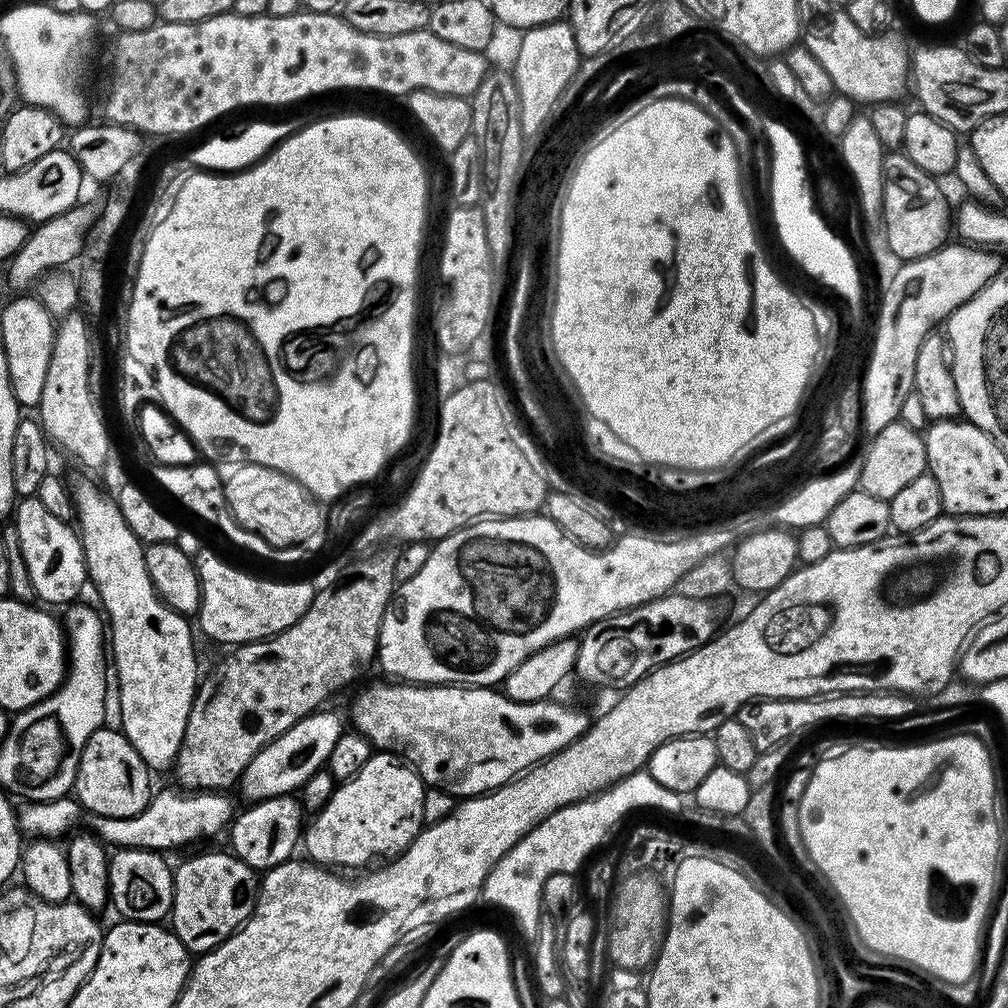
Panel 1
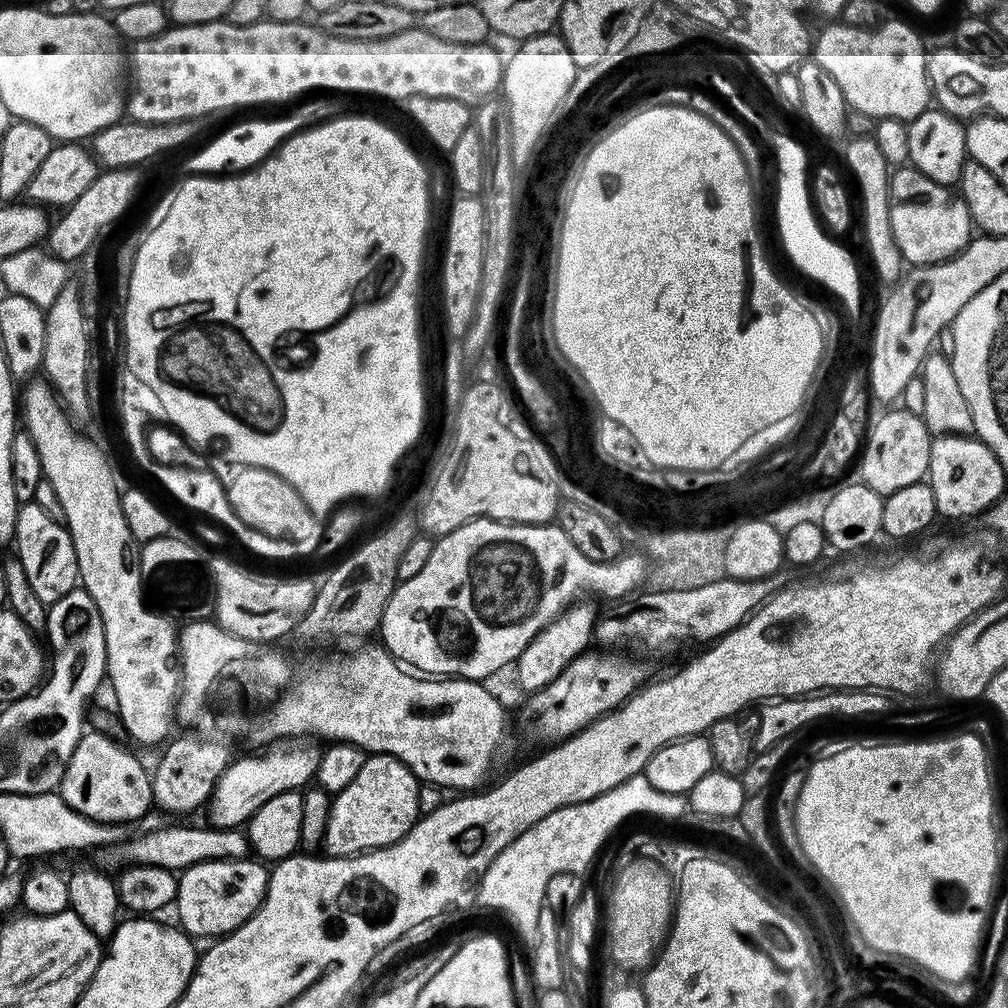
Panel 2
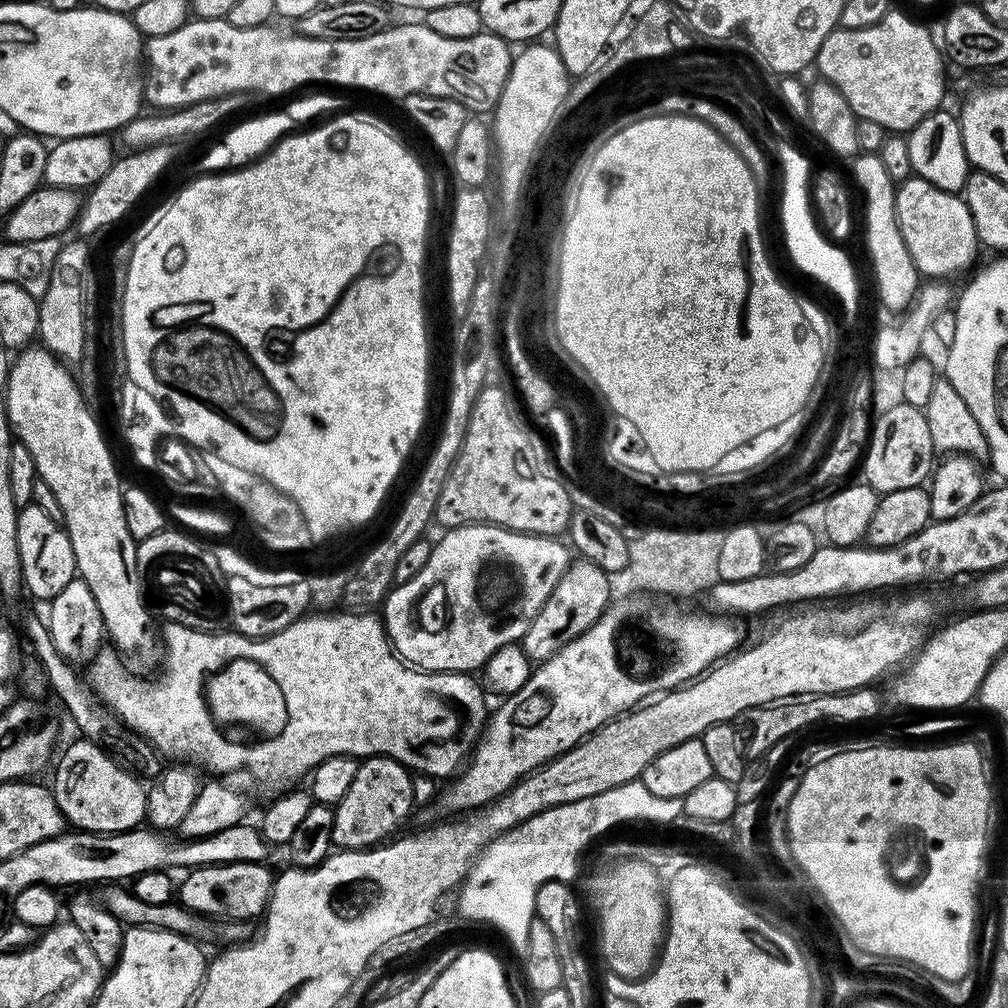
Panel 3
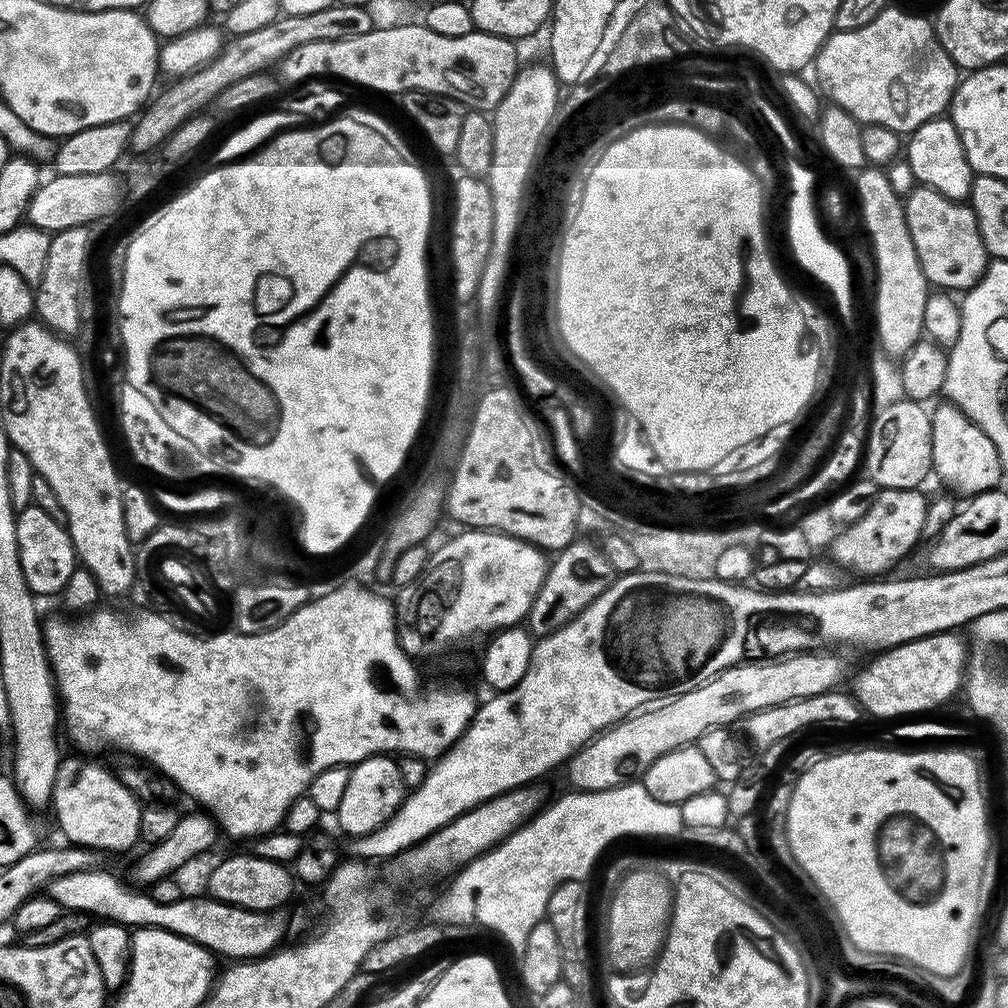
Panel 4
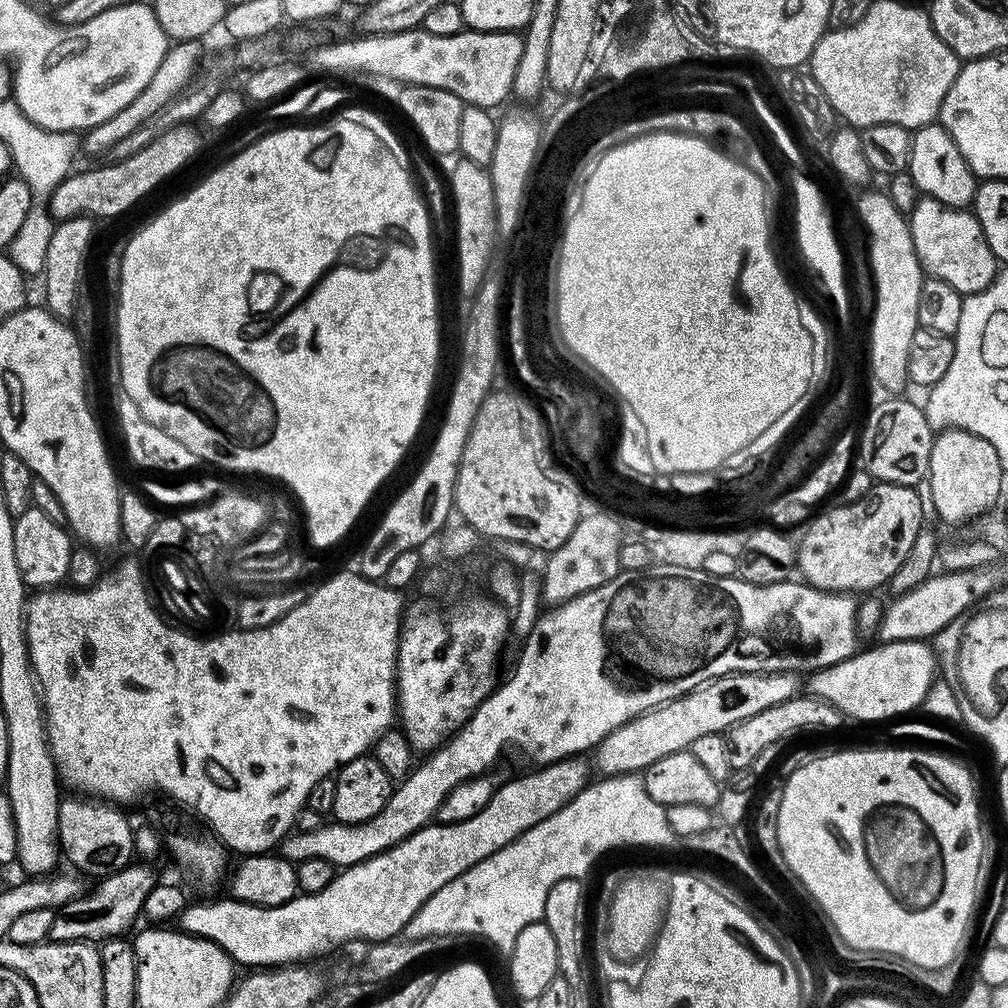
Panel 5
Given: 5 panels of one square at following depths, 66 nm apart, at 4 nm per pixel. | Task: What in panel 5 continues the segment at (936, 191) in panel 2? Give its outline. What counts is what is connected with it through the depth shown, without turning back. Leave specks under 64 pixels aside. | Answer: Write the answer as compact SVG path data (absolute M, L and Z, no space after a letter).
M924 196L917 199L906 219L914 242L914 254L918 254L925 277L940 279L962 297L978 294L994 282L998 261L994 250L990 250L990 242L986 242L986 234L982 234L978 218L971 211L951 208Z

